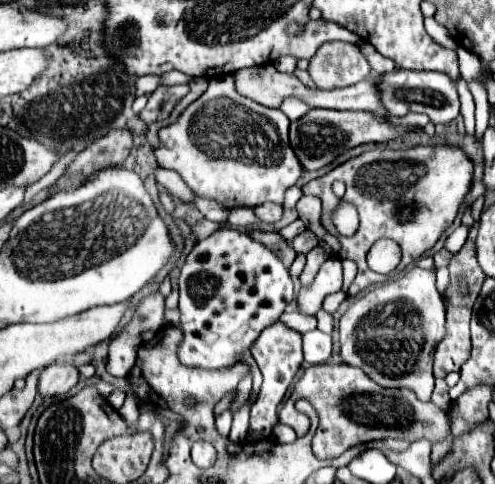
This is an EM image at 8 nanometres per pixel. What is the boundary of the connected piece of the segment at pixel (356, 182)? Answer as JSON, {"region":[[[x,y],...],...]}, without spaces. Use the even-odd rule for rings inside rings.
{"region":[[[412,146],[408,150],[364,152],[302,186],[304,194],[312,194],[322,200],[322,224],[340,240],[340,258],[348,258],[358,264],[358,276],[348,288],[348,296],[356,296],[360,290],[372,286],[374,282],[388,280],[388,276],[372,272],[366,264],[366,254],[378,238],[390,238],[402,248],[402,260],[394,270],[396,274],[402,272],[410,262],[420,258],[424,252],[428,252],[442,236],[442,232],[454,222],[460,206],[464,204],[464,198],[472,188],[472,174],[474,162],[458,146]],[[334,180],[346,182],[346,194],[342,200],[354,204],[360,216],[358,232],[350,238],[342,236],[334,228],[330,218],[334,214],[334,208],[338,208],[338,204],[342,202],[330,192],[330,184]]]}

